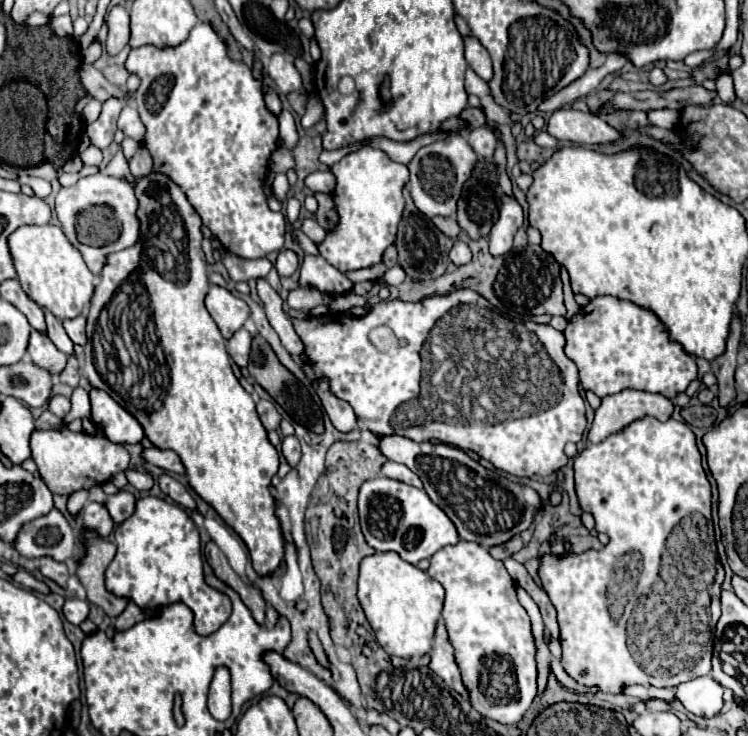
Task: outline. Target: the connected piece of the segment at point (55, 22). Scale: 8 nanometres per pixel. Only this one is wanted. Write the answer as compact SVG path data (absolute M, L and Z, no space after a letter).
M61 15L61 17L53 17L49 23L51 31L59 37L71 37L73 35L73 25L71 25L71 17L69 15Z

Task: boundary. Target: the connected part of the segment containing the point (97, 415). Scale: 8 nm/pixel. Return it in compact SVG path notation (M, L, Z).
M91 389L91 419L111 443L141 443L145 437L139 421L99 389Z

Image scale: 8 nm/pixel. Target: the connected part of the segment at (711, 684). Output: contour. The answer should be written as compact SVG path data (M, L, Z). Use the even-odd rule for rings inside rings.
M709 675L697 677L677 685L675 697L689 713L699 717L713 717L723 705L723 687Z

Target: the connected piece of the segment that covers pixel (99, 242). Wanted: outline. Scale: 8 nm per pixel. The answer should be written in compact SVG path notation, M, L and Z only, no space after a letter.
M95 173L79 179L73 187L63 187L55 199L55 213L61 221L61 229L69 243L83 255L87 267L99 275L107 255L133 247L139 241L139 201L135 199L133 187L123 181L103 173Z

